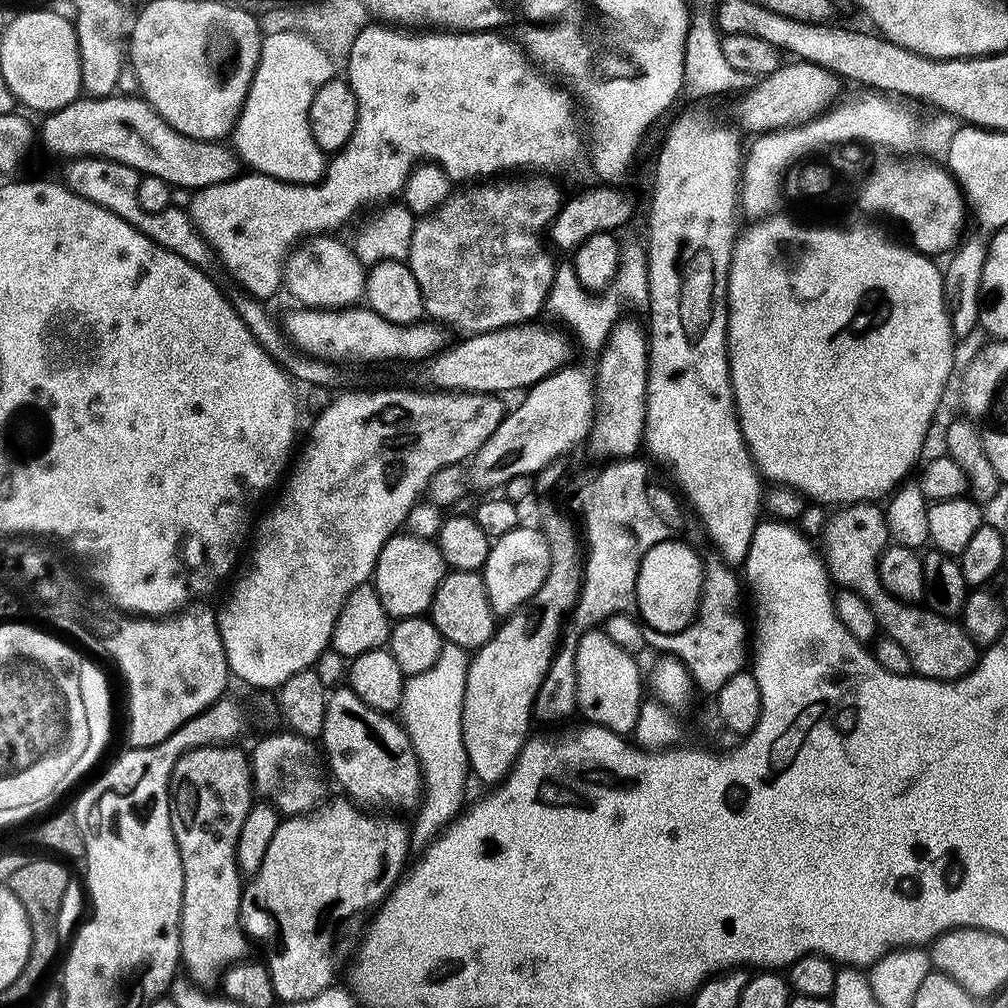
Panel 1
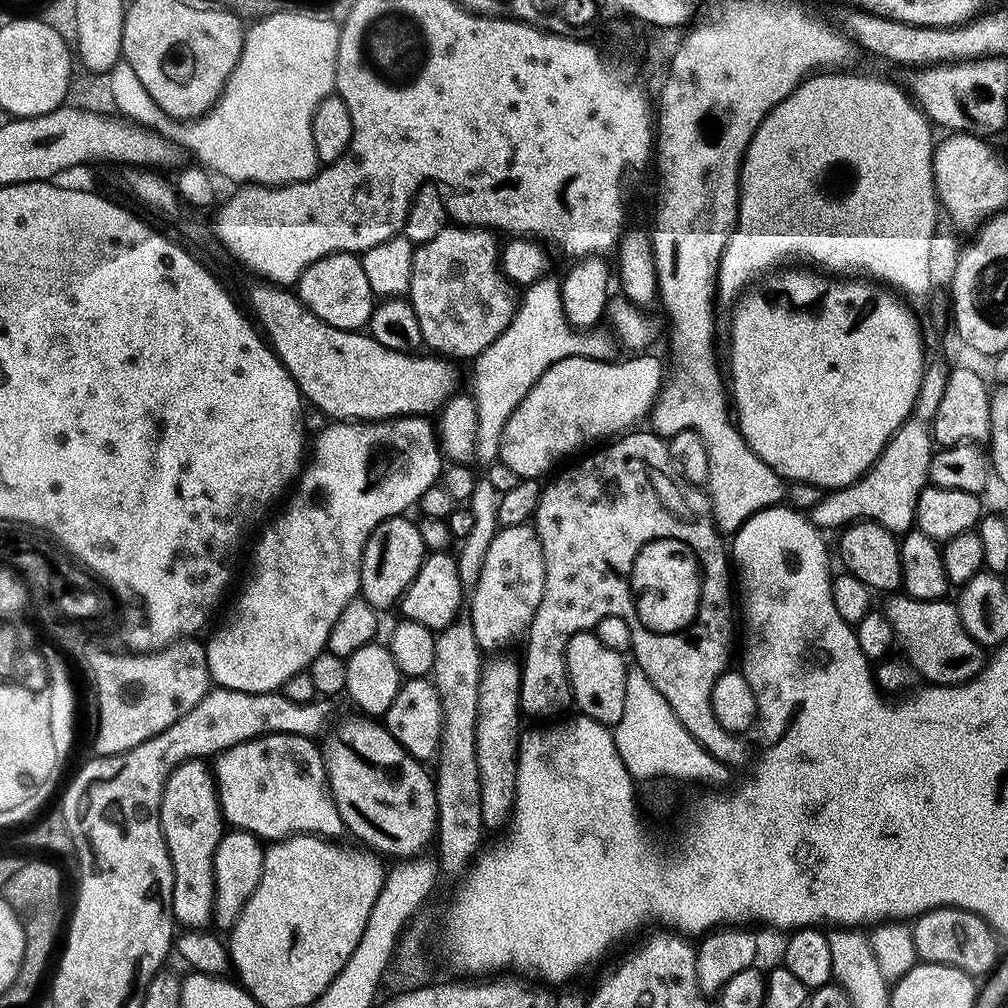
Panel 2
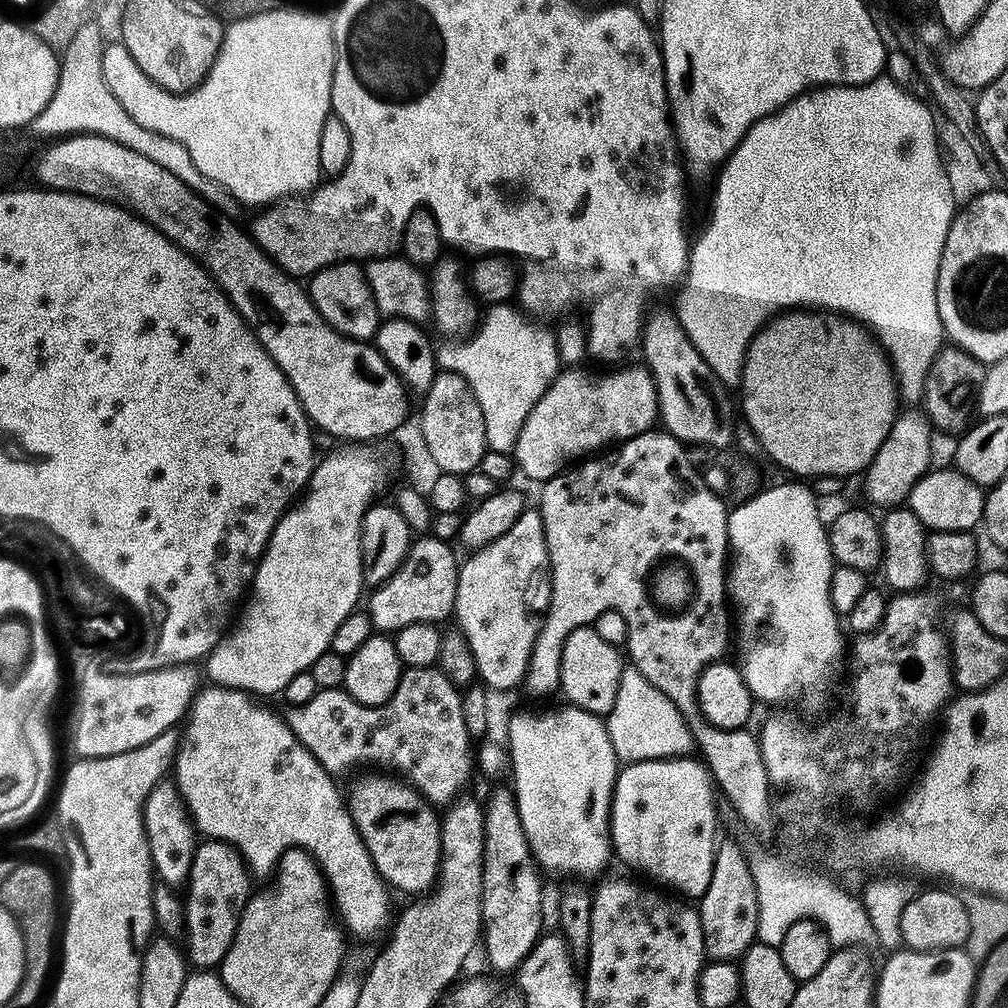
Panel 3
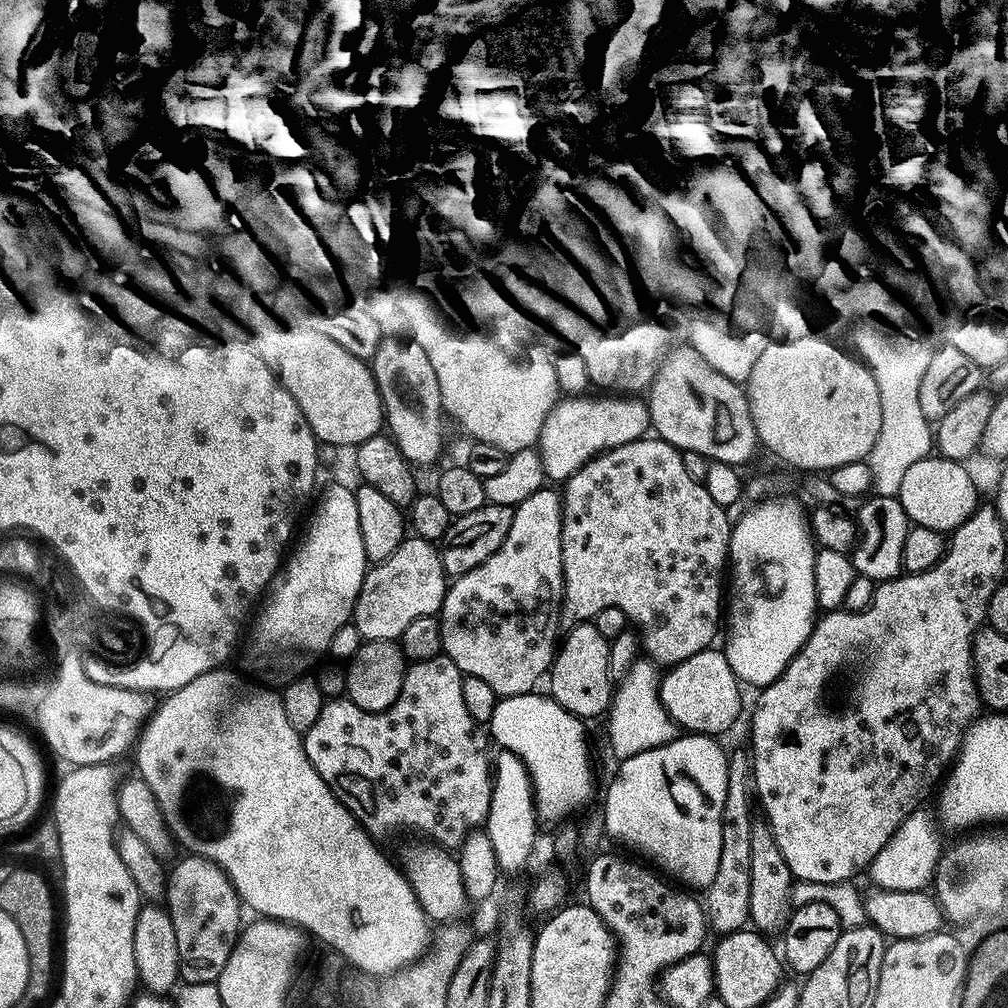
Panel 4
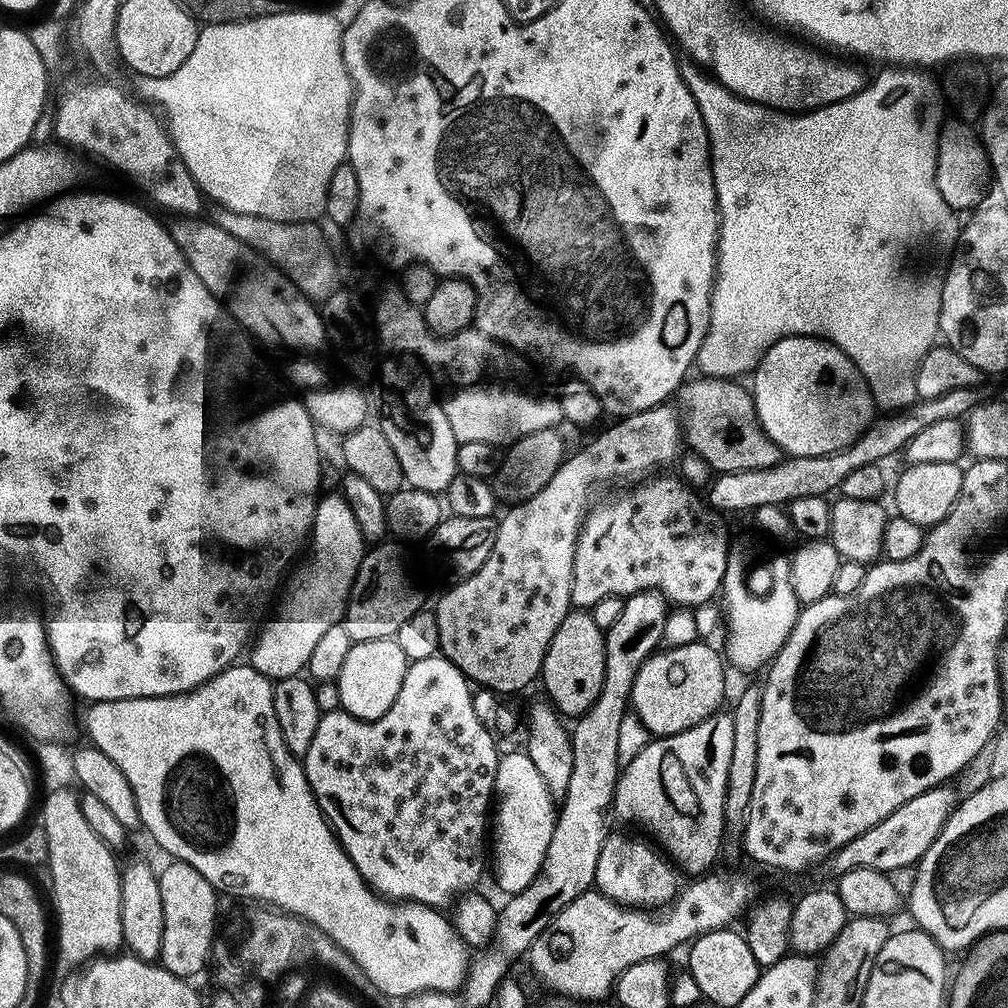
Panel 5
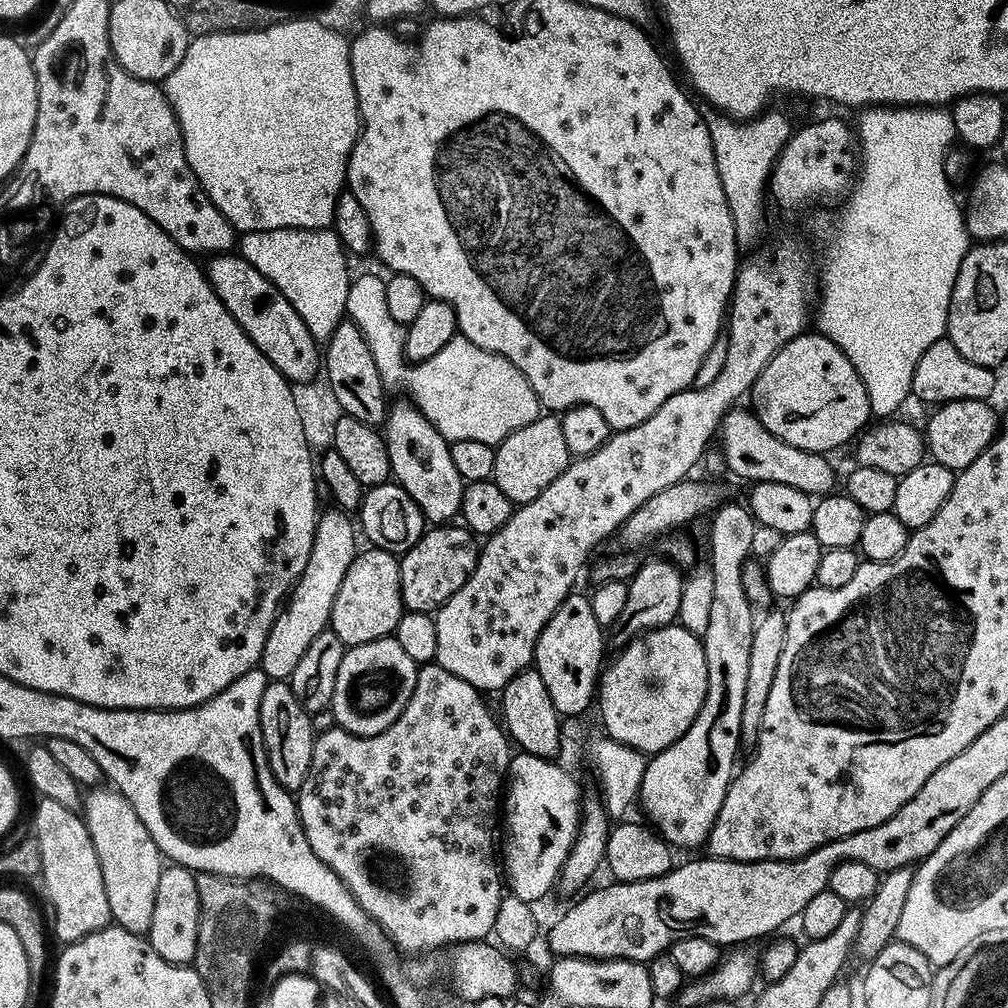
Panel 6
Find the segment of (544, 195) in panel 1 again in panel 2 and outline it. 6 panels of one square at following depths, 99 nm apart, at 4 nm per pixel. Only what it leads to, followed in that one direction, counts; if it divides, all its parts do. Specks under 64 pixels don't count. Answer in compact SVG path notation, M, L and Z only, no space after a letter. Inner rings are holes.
M447 224L430 242L419 245L412 254L410 286L406 293L416 321L420 327L419 339L424 339L425 349L448 358L459 360L475 359L494 342L502 330L512 321L518 298L515 287L498 265L499 244L497 235L491 229L479 226Z

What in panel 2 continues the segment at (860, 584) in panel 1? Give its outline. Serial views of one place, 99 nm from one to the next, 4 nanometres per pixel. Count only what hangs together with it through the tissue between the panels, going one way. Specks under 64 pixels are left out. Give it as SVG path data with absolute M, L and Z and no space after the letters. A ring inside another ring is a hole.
M892 594L882 604L890 626L894 626L897 641L908 651L913 669L925 676L929 685L965 684L983 670L986 648L966 632L957 605L951 599L915 600L907 594Z

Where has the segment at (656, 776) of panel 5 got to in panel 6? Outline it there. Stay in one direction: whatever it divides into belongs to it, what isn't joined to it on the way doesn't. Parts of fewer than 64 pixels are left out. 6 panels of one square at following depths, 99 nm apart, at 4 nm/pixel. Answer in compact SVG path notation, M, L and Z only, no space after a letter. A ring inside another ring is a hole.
M721 503L710 516L708 556L712 559L710 571L714 598L710 602L710 626L706 626L702 637L708 671L708 693L704 705L690 730L686 730L678 742L666 746L666 750L655 753L647 761L641 780L639 806L644 807L655 831L677 849L696 848L699 844L701 847L707 841L726 798L728 785L734 779L736 751L742 748L742 697L746 692L750 642L756 620L752 616L753 603L742 586L741 576L751 557L748 555L756 544L758 525L751 511L740 504Z

